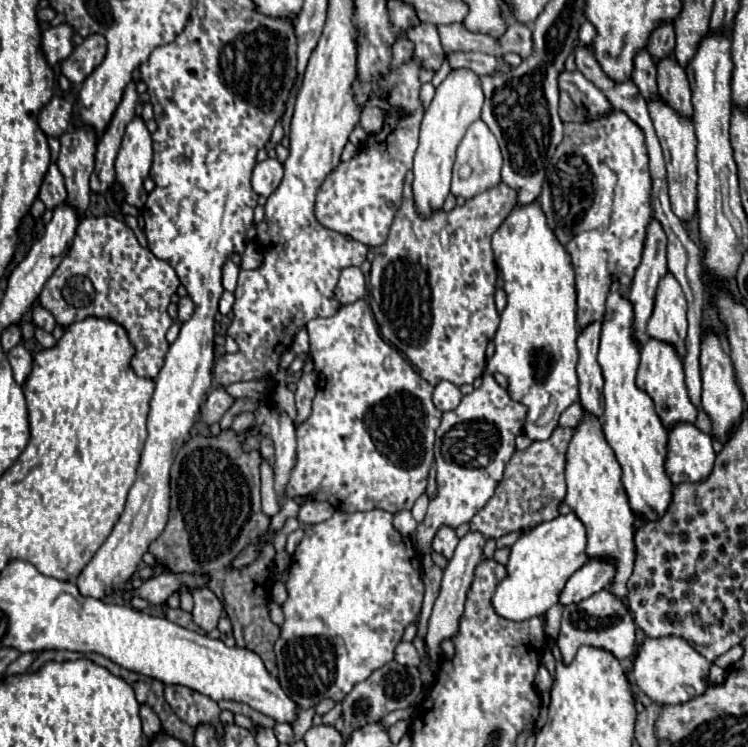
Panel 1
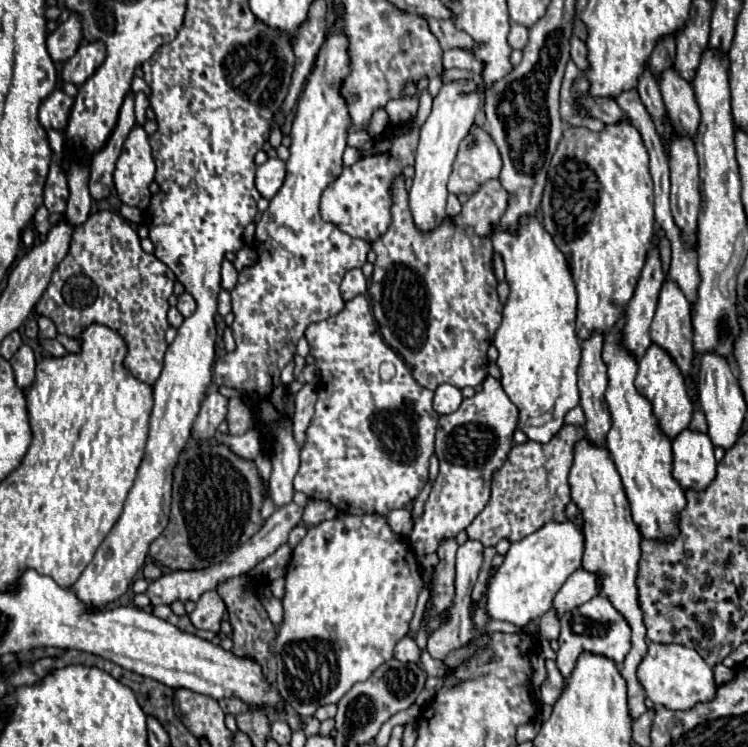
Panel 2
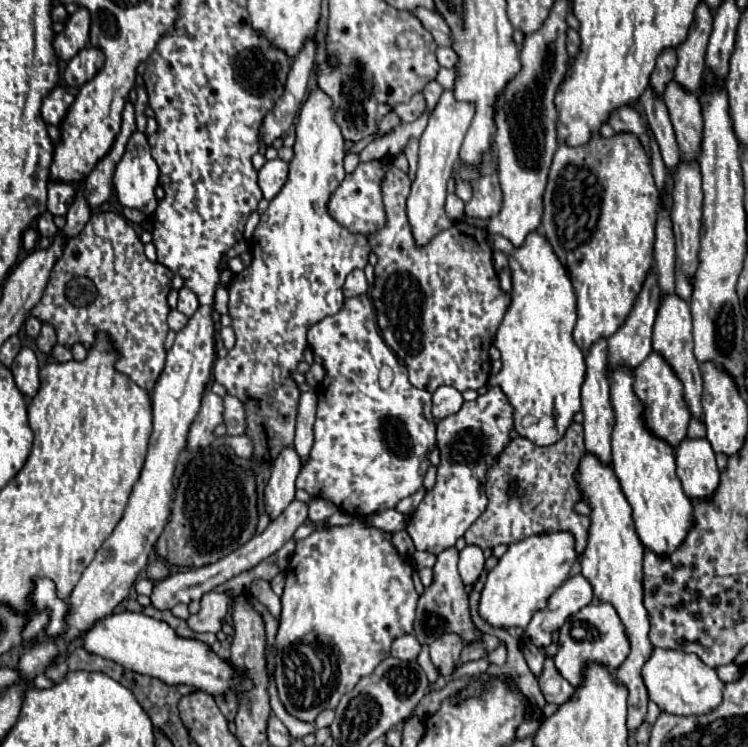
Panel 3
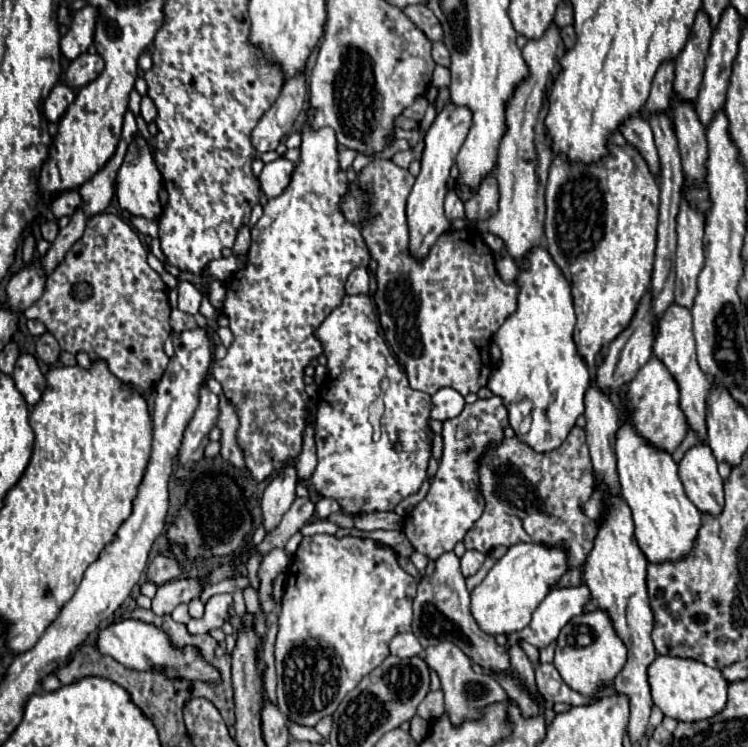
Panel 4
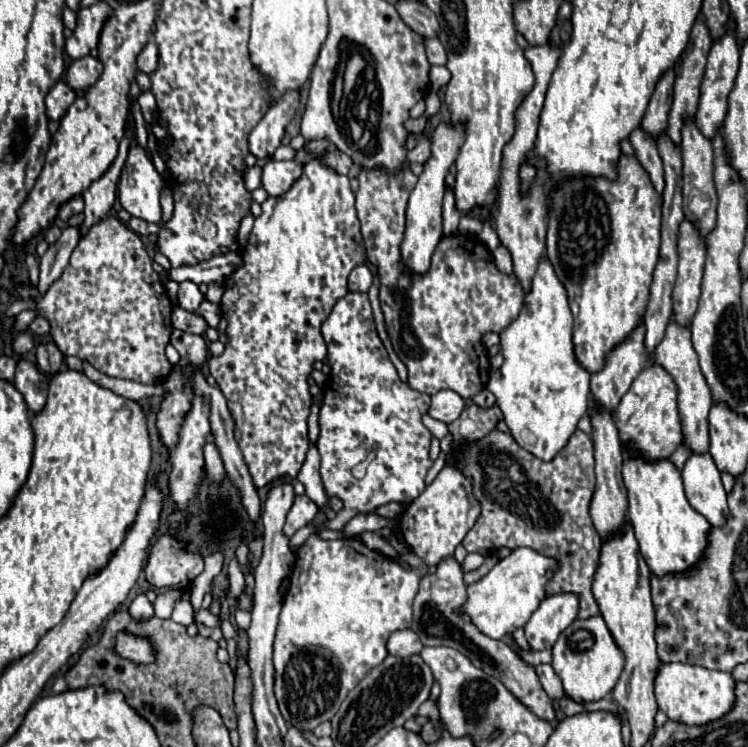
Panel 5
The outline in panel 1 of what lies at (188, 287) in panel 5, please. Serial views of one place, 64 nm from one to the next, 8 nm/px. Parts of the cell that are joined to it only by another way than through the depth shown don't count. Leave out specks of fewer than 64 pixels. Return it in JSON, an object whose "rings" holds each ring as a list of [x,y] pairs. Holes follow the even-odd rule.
{"rings":[[[184,296],[178,300],[178,318],[180,322],[186,322],[194,312],[194,302],[190,300],[190,296]]]}

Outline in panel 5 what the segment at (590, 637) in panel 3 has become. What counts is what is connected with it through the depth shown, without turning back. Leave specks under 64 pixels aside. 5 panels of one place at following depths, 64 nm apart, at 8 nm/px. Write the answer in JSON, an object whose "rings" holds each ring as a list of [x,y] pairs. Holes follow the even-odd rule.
{"rings":[[[594,616],[588,620],[574,620],[556,640],[552,648],[552,668],[562,680],[564,692],[574,702],[598,702],[612,692],[620,672],[624,668],[624,656],[616,646],[610,630],[606,628],[602,616]]]}

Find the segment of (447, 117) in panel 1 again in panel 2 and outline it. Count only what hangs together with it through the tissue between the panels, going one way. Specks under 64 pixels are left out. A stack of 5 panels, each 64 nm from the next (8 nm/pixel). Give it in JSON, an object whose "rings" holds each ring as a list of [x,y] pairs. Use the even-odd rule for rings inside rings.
{"rings":[[[460,80],[452,84],[444,84],[440,94],[434,98],[432,112],[426,124],[420,130],[420,142],[416,150],[416,174],[410,188],[410,212],[414,224],[420,232],[436,230],[446,218],[446,184],[452,172],[452,164],[456,160],[456,152],[464,136],[476,122],[476,114],[480,110],[480,96],[476,92],[476,84],[472,80]]]}

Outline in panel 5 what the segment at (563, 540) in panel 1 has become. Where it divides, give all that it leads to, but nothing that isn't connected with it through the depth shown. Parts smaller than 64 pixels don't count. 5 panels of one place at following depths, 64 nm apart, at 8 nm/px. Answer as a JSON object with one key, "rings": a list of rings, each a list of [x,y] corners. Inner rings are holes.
{"rings":[[[516,548],[484,578],[468,586],[468,598],[456,612],[466,614],[484,636],[500,640],[502,636],[512,634],[516,628],[522,628],[528,622],[532,612],[540,606],[540,600],[544,598],[544,584],[554,570],[556,560],[546,558],[530,548]]]}

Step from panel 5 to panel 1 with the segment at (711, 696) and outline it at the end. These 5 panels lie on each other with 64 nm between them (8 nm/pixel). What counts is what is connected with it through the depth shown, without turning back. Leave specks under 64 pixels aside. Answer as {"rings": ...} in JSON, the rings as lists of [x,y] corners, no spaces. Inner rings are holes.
{"rings":[[[668,636],[668,638],[644,638],[642,648],[634,660],[632,678],[652,702],[666,704],[686,704],[692,696],[700,696],[700,692],[708,690],[708,674],[710,662],[704,660],[686,640]]]}

